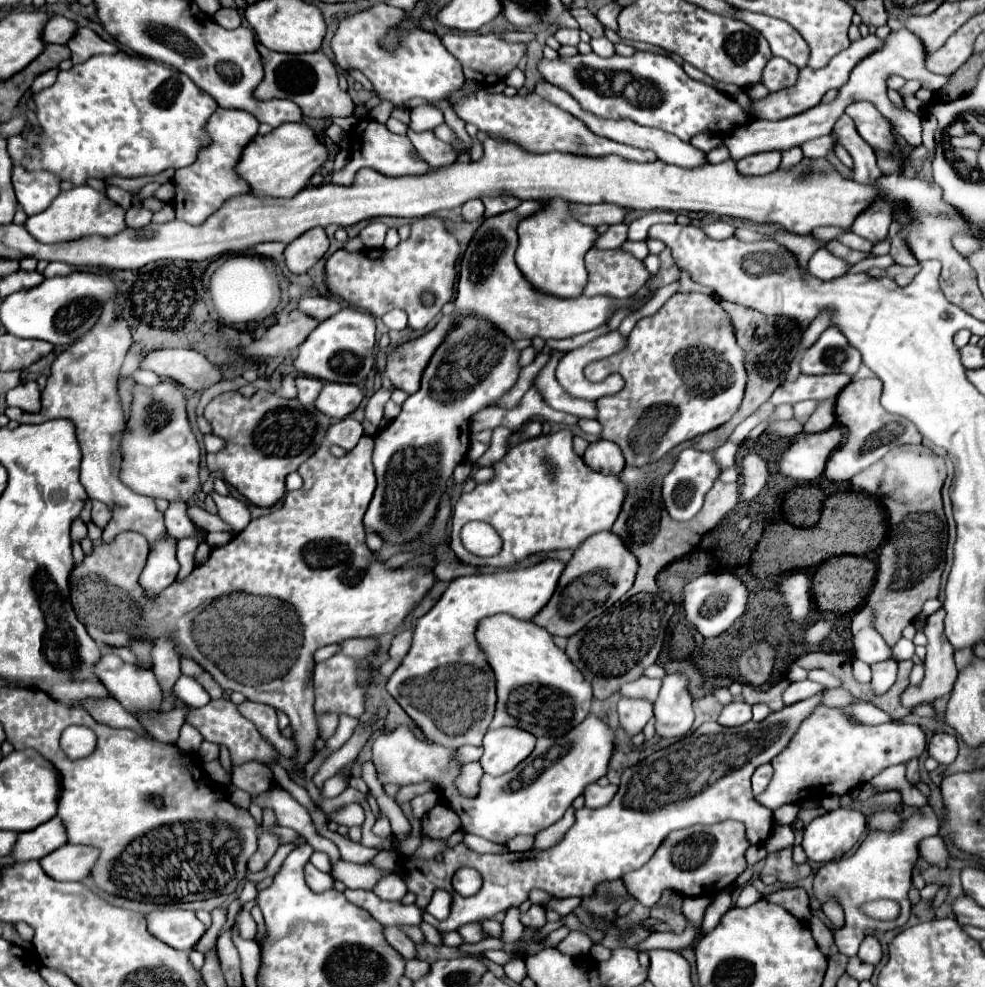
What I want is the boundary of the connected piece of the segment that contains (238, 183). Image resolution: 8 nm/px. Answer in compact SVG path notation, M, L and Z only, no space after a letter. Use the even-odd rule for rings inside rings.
M219 107L207 121L205 125L209 137L213 143L203 149L197 157L197 161L189 167L177 169L173 183L175 183L175 213L177 219L191 223L191 225L201 225L209 215L213 215L229 197L235 195L247 195L251 193L251 187L245 179L239 179L235 167L241 161L245 145L257 135L259 121L243 111L233 111L233 109L223 109Z

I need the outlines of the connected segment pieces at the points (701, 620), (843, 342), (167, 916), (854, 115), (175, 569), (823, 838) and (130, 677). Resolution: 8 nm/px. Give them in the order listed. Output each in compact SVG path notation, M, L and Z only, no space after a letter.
M701 575L693 579L689 585L685 585L683 593L685 615L703 637L717 637L725 629L729 629L735 623L735 619L739 619L745 613L749 599L747 587L735 575Z
M829 327L821 337L817 345L807 349L807 353L803 355L801 373L805 375L823 375L823 373L855 375L863 359L861 359L861 353L853 345L849 345L845 335L837 327Z
M169 905L145 915L149 933L173 949L189 951L207 927L195 917L193 911L185 911L176 905Z
M869 101L851 103L845 113L855 121L859 135L877 151L877 163L885 175L901 169L903 159L891 155L891 147L895 145L895 135L889 121L877 111L877 107Z
M167 537L165 541L159 541L149 553L147 565L139 577L139 585L149 599L157 597L163 589L167 589L179 573L179 563L175 559L175 543L177 541L173 537Z
M855 809L829 811L805 827L803 849L811 861L833 861L843 857L863 835L867 819Z
M109 653L97 661L95 675L129 713L159 711L163 695L153 671L141 671Z

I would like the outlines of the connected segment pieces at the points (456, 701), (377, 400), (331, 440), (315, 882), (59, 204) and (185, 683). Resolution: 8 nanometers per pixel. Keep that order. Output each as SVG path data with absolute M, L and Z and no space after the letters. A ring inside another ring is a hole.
M545 559L531 567L502 569L497 573L481 573L453 579L447 591L441 595L441 599L431 607L431 611L425 613L421 619L417 619L411 649L401 661L401 665L389 677L387 691L415 721L415 725L423 729L425 739L449 749L457 749L461 745L475 747L481 745L495 713L497 693L495 693L495 675L491 675L487 657L477 643L475 629L481 619L497 613L507 613L521 621L531 621L549 603L563 569L565 569L563 561Z
M381 387L381 389L369 399L369 403L367 403L367 407L365 407L365 419L367 419L371 425L379 427L379 423L381 423L381 419L383 419L383 407L385 407L385 403L389 401L391 393L393 393L393 387L389 387L389 389Z
M345 417L341 421L335 421L329 431L327 431L327 443L329 445L339 445L343 449L353 449L357 445L357 441L363 435L363 427L359 421Z
M311 863L305 865L305 879L307 879L307 885L311 887L311 891L315 891L315 893L333 889L333 877L329 873L315 869Z
M79 185L73 187L71 191L59 193L43 213L27 217L25 229L41 243L63 243L88 235L113 237L121 233L121 229L127 229L127 225L125 225L125 211L121 209L121 205L111 201L103 191L97 191L89 185Z
M181 675L181 677L177 679L173 691L175 691L175 695L177 695L185 705L189 705L189 707L201 707L201 705L205 705L205 703L211 701L209 693L207 693L197 681L193 681L193 677Z

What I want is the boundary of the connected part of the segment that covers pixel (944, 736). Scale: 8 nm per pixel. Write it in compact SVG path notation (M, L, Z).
M937 733L931 737L927 751L939 765L949 765L957 757L957 739L951 733Z

